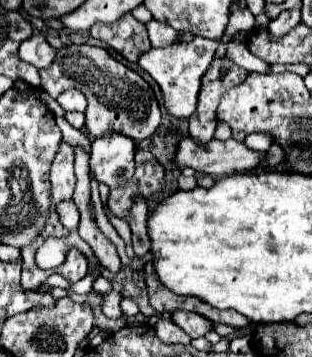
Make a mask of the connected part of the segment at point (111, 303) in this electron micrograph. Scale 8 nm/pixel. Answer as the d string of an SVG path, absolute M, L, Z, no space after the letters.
M112 290L110 294L104 294L102 312L104 312L108 318L122 318L120 300L122 300L122 294L118 294L118 292L114 292L114 290Z

